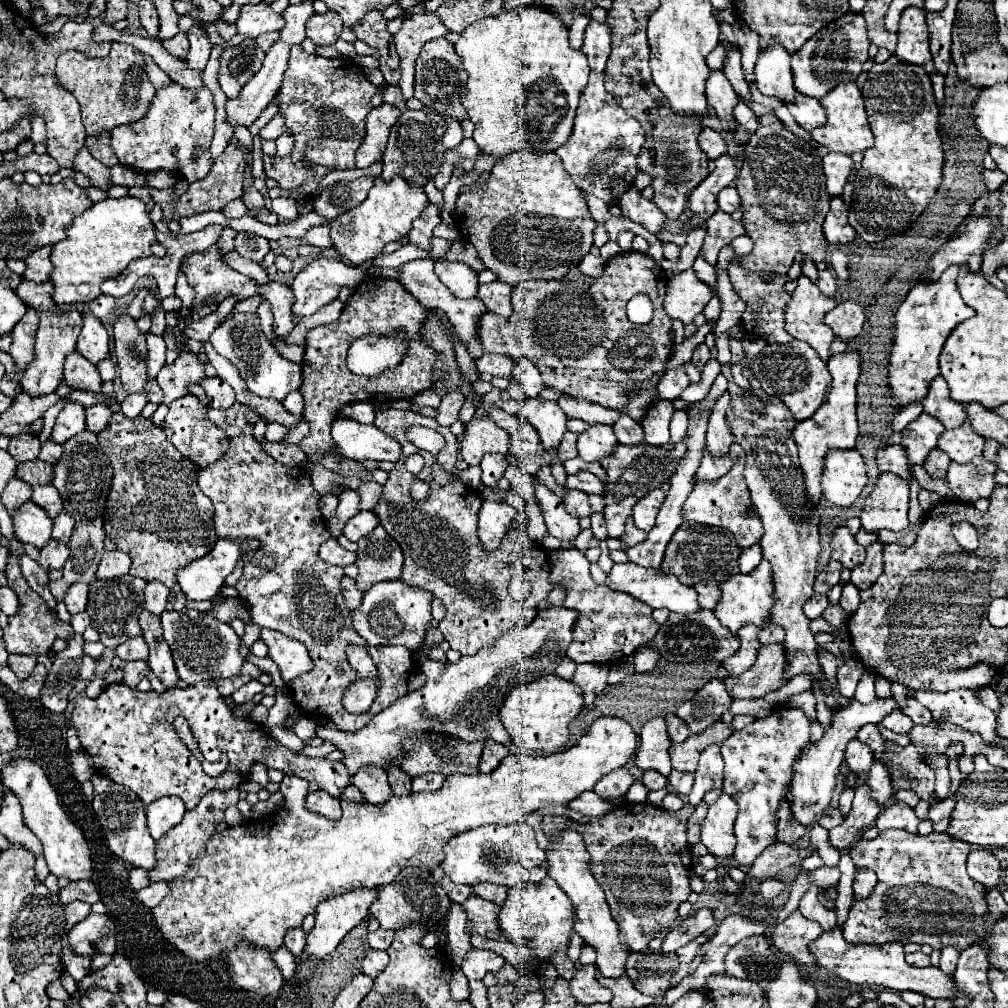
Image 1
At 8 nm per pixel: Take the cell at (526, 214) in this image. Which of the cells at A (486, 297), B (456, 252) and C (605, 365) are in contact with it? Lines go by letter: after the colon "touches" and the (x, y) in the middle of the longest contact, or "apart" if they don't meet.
A: touches (505, 282)
B: touches (476, 251)
C: touches (540, 279)

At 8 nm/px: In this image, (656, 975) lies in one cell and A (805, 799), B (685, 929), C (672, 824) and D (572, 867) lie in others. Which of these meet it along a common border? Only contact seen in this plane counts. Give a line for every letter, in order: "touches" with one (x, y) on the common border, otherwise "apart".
A: apart
B: touches (666, 953)
C: touches (638, 951)
D: touches (625, 963)

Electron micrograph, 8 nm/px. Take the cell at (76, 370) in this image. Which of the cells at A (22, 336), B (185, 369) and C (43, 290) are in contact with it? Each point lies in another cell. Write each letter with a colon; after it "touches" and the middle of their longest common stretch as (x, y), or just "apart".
A: apart
B: apart
C: touches (64, 363)

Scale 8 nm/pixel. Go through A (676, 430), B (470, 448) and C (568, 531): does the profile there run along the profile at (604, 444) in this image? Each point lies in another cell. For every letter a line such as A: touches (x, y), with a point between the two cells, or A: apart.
A: apart
B: apart
C: apart

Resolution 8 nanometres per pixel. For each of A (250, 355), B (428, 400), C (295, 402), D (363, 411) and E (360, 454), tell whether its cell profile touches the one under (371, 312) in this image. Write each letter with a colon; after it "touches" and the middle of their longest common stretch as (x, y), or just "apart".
A: touches (301, 375)
B: touches (418, 394)
C: touches (303, 401)
D: touches (355, 402)
E: touches (331, 433)

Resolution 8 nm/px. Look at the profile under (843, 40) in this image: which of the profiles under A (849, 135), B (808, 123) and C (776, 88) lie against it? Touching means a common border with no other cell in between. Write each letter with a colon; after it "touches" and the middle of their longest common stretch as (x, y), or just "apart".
A: touches (836, 86)
B: touches (808, 95)
C: touches (792, 74)

